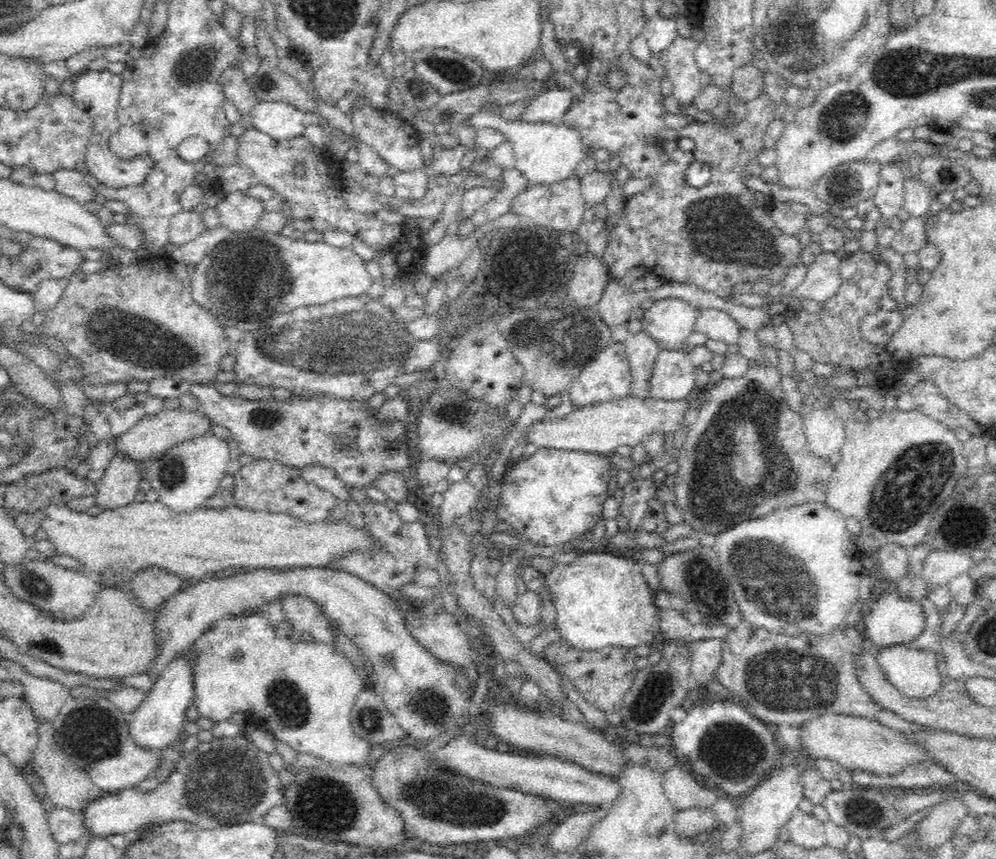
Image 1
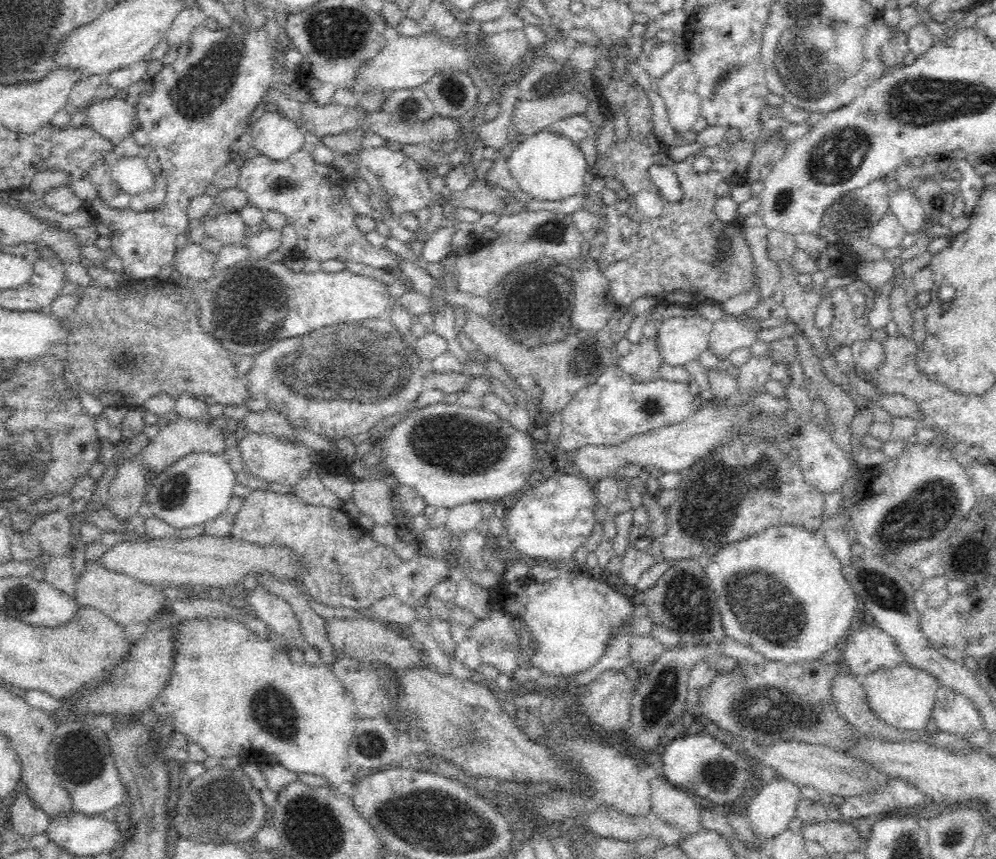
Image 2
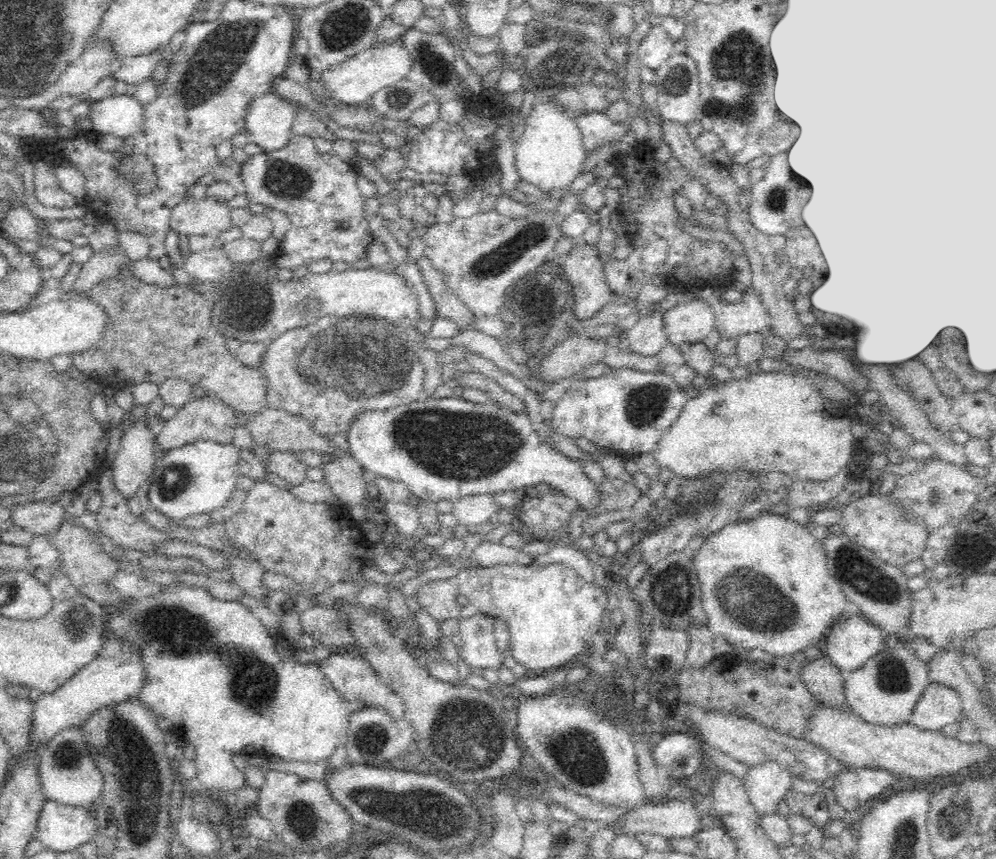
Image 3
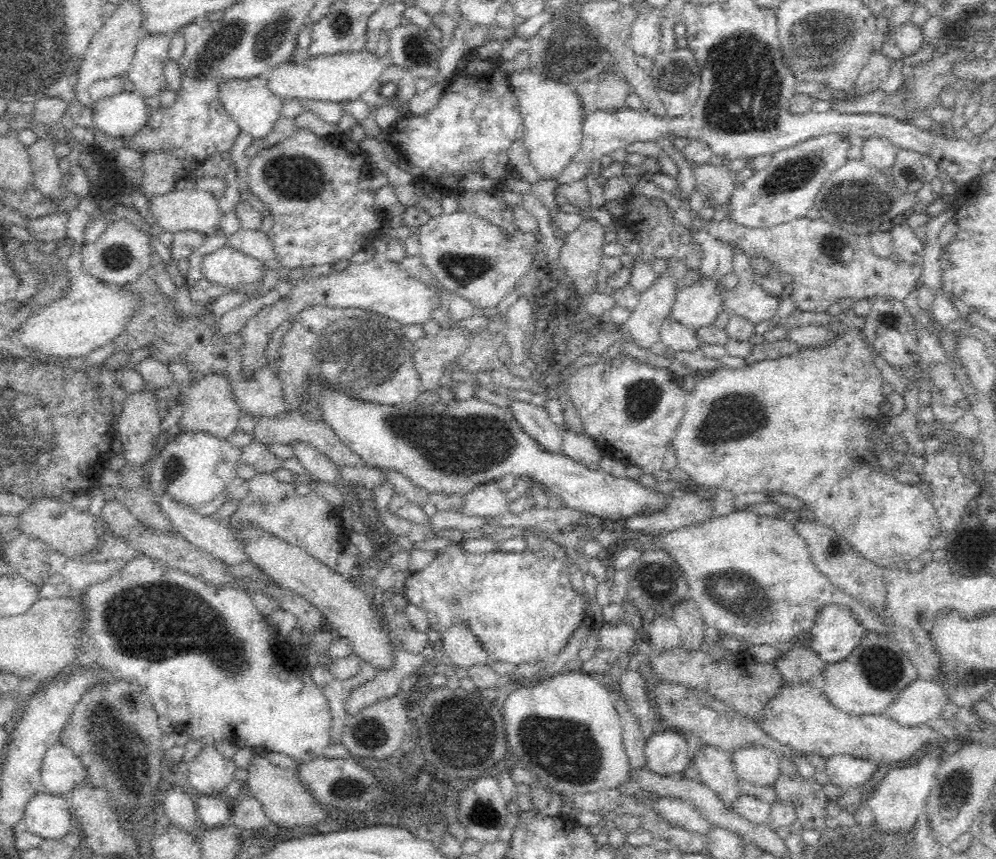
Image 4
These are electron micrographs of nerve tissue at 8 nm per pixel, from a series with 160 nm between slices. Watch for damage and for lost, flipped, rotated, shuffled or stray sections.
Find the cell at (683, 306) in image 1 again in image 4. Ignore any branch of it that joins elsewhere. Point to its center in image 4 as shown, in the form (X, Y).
(700, 305)

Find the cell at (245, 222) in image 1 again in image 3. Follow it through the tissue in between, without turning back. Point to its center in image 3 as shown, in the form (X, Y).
(209, 217)

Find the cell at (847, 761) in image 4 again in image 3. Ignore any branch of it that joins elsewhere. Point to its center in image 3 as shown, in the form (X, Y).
(853, 787)

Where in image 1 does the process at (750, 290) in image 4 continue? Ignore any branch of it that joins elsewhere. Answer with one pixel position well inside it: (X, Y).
(719, 326)

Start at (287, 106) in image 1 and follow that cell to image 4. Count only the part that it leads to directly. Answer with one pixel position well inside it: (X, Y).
(249, 102)

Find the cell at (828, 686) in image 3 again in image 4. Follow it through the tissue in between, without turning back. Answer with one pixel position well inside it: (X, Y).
(800, 663)

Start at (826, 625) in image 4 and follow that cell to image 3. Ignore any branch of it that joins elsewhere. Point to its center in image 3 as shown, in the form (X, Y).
(853, 640)

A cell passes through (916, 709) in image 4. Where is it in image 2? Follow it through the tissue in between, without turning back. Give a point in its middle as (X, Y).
(952, 712)

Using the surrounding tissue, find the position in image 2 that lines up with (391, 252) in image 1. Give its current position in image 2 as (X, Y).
(395, 283)

